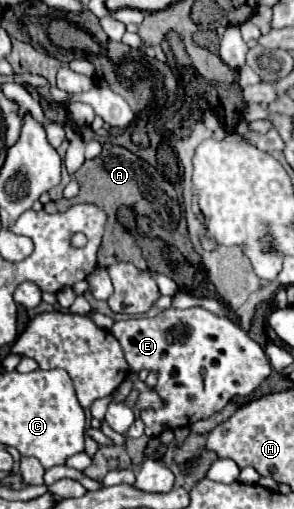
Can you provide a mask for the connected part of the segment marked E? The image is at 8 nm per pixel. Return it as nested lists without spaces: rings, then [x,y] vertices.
[[[190,307],[190,309],[166,309],[156,317],[140,317],[140,319],[126,319],[126,321],[114,321],[110,333],[120,341],[126,361],[130,365],[130,371],[158,371],[158,383],[156,391],[164,401],[164,407],[158,411],[142,411],[140,419],[146,425],[146,435],[156,437],[166,429],[176,427],[188,427],[200,419],[206,419],[214,415],[216,411],[222,411],[226,403],[234,397],[250,395],[272,371],[268,365],[268,357],[264,349],[252,341],[234,321],[228,317],[214,315],[202,307]]]

